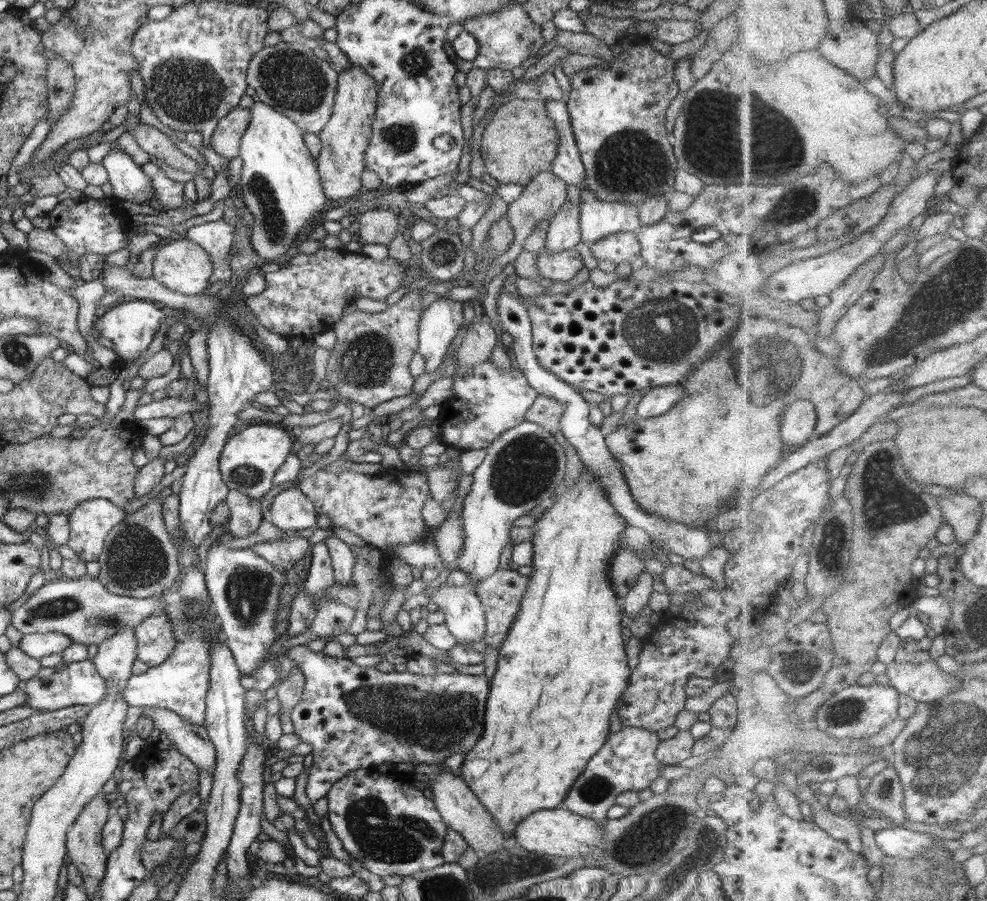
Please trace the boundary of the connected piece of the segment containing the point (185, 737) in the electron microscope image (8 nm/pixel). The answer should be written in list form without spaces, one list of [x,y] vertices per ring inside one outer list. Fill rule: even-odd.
[[[146,707],[142,715],[154,722],[156,730],[168,736],[174,746],[174,753],[190,759],[199,771],[209,771],[213,776],[216,750],[205,726],[188,723],[178,714],[164,708]]]

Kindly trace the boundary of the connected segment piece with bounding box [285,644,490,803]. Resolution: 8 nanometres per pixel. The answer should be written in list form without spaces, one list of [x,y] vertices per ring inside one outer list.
[[[299,644],[288,647],[285,650],[286,656],[292,660],[297,668],[300,668],[305,678],[303,686],[302,701],[290,711],[292,725],[294,725],[294,734],[302,740],[302,742],[312,746],[313,767],[310,769],[308,776],[308,784],[306,784],[306,794],[308,798],[315,803],[320,798],[324,798],[334,786],[334,782],[338,782],[342,776],[346,776],[352,770],[358,768],[376,768],[384,763],[397,766],[399,763],[409,764],[411,768],[417,767],[420,764],[435,764],[443,763],[445,759],[456,753],[468,753],[474,749],[482,733],[484,733],[484,712],[486,709],[486,700],[490,683],[485,675],[454,673],[434,673],[429,675],[419,675],[408,671],[398,672],[381,672],[376,667],[368,668],[355,664],[350,658],[334,658],[328,656],[322,651],[314,652],[307,645]]]

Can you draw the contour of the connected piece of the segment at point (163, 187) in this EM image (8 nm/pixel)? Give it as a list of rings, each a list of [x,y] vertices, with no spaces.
[[[149,161],[141,166],[146,176],[150,179],[152,188],[154,189],[155,199],[163,202],[164,207],[161,212],[174,210],[181,207],[184,203],[183,184],[177,181],[170,181],[160,166]]]

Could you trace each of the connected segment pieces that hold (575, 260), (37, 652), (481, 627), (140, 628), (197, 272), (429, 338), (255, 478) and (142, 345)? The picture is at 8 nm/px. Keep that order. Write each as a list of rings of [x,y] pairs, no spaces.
[[[575,249],[560,253],[548,253],[542,250],[536,254],[536,266],[540,276],[549,283],[570,281],[585,267],[585,264]]]
[[[59,632],[23,634],[18,648],[30,658],[40,660],[51,654],[61,654],[72,643],[68,636]]]
[[[444,583],[431,596],[426,595],[426,592],[424,592],[406,597],[401,605],[401,609],[410,612],[412,608],[418,608],[430,602],[435,602],[439,608],[442,608],[445,614],[444,623],[448,627],[449,633],[454,636],[457,642],[480,642],[483,640],[484,633],[487,631],[484,609],[476,595],[476,591],[472,592],[467,585],[448,585]]]
[[[150,615],[135,626],[135,641],[138,660],[149,667],[162,664],[175,647],[173,626],[167,615]]]
[[[169,240],[158,248],[152,264],[152,278],[163,286],[180,294],[205,295],[211,286],[213,274],[211,257],[195,242],[190,240]]]
[[[438,298],[423,310],[419,320],[417,353],[425,361],[426,373],[435,372],[446,358],[448,347],[466,326],[463,302]]]
[[[252,422],[244,431],[228,437],[219,456],[219,469],[229,490],[262,498],[275,485],[273,476],[291,453],[293,441],[290,432],[266,422]]]
[[[138,299],[126,300],[119,306],[111,308],[104,315],[95,321],[95,328],[100,336],[112,340],[114,344],[113,351],[118,357],[116,367],[124,366],[130,359],[138,359],[144,354],[154,340],[154,334],[160,330],[160,326],[168,317],[169,311],[166,311],[159,304]]]

